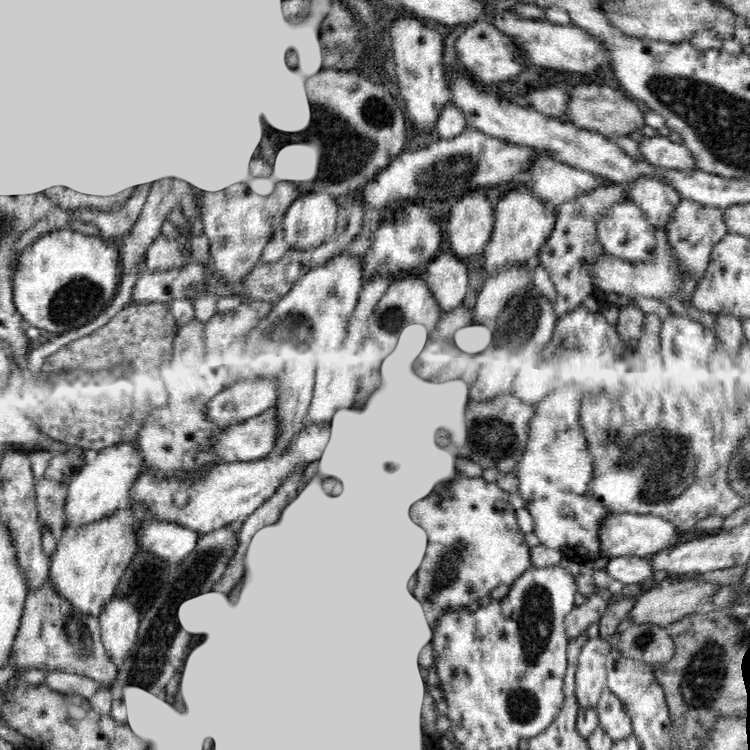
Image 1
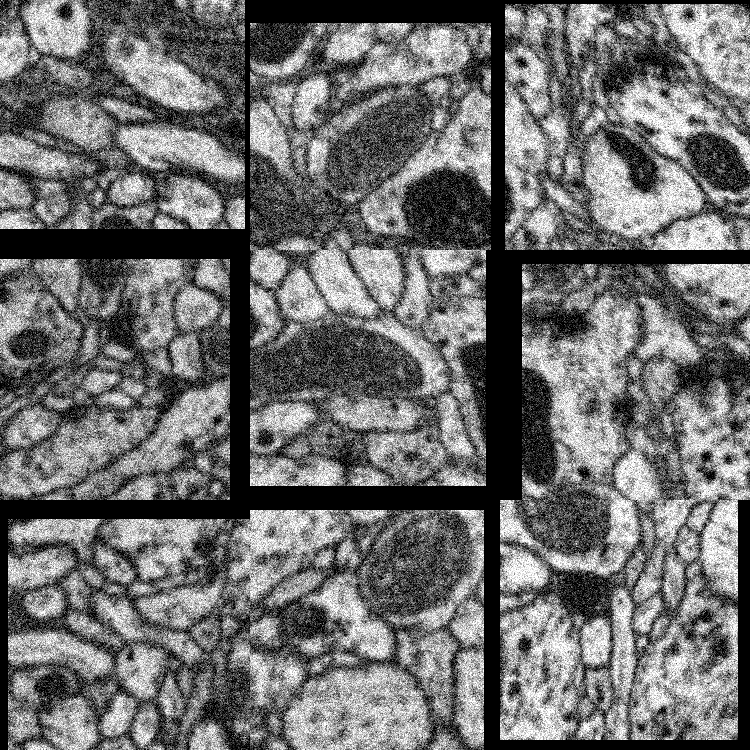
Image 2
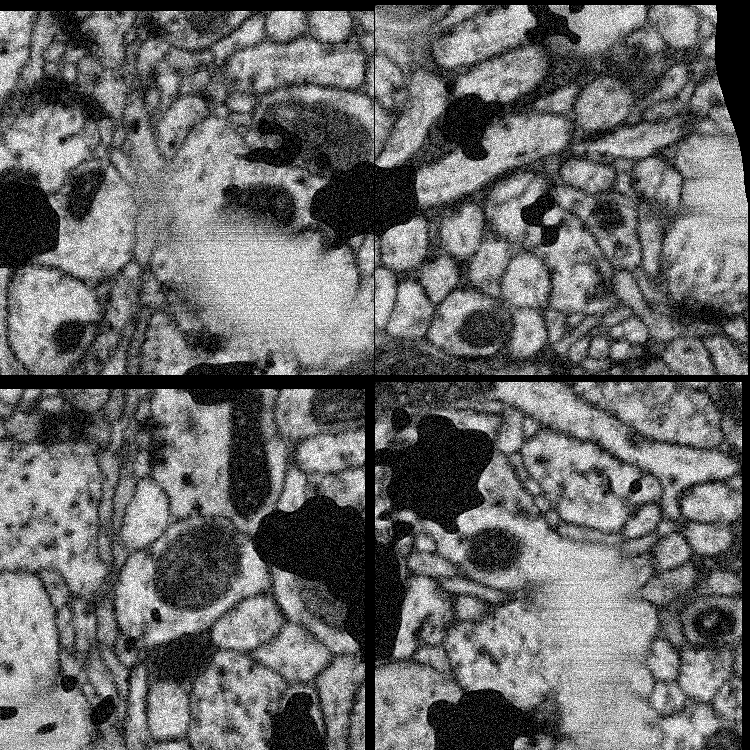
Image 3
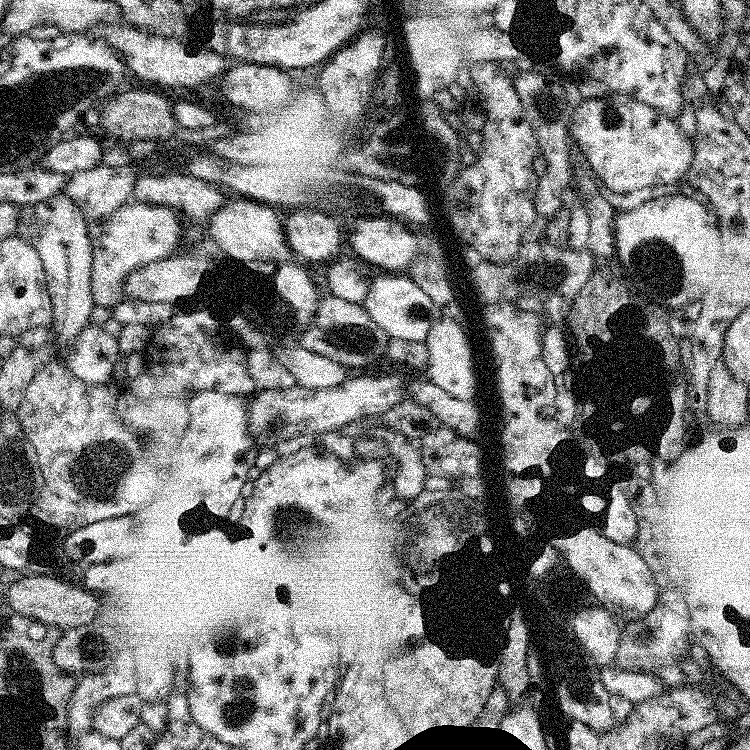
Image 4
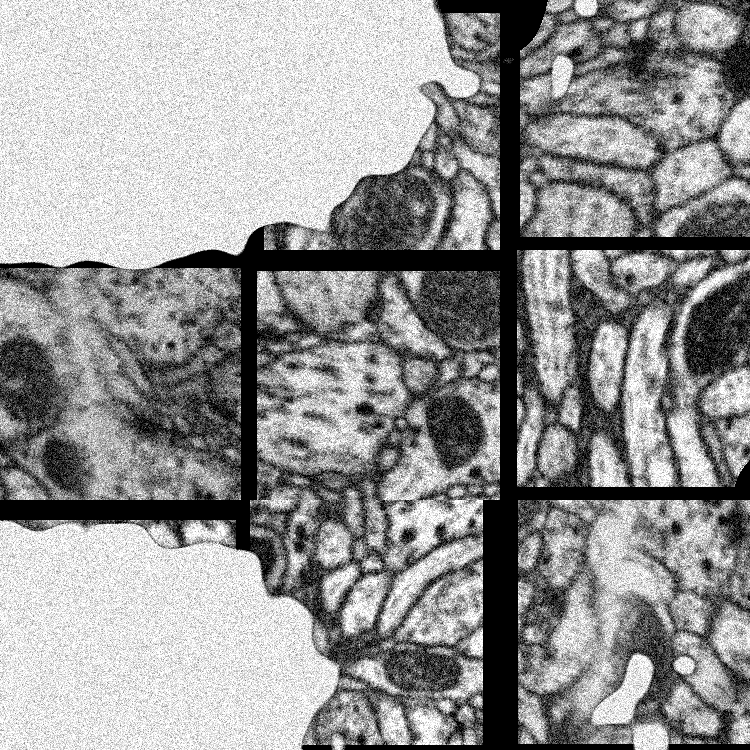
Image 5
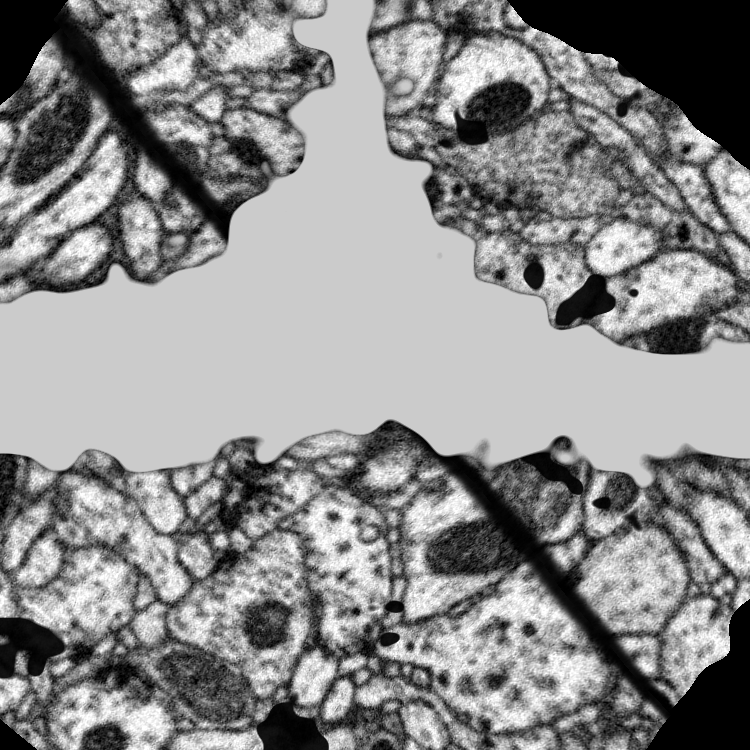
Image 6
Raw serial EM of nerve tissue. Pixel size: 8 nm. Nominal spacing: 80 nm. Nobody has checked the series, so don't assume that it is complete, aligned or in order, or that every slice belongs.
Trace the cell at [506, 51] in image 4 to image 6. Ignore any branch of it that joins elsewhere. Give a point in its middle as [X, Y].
[211, 107]

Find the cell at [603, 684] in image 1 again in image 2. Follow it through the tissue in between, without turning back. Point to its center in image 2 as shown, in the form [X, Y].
[140, 667]

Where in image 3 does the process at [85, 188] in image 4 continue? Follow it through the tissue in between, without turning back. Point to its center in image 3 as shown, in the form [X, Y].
[587, 175]

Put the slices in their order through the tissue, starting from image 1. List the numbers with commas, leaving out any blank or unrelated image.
1, 4, 6, 5, 3, 2

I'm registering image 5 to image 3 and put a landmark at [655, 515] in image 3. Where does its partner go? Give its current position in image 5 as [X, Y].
[375, 554]

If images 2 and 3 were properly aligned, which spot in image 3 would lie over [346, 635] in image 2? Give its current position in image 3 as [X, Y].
[415, 633]

